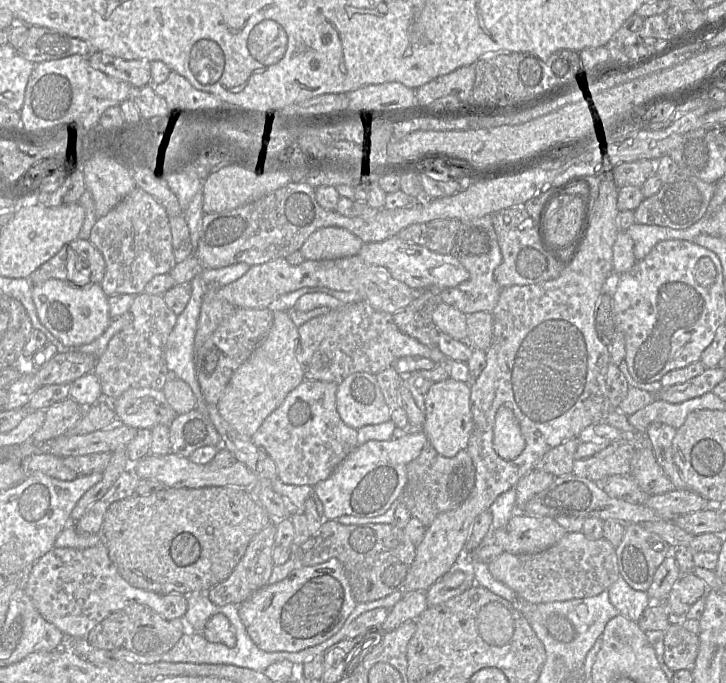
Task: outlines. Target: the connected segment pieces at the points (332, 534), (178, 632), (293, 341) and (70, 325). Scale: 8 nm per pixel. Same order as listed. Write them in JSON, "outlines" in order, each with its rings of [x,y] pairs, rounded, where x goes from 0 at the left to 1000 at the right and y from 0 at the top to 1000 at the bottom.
{"outlines":[[[[450,761],[438,779],[433,799],[420,808],[412,827],[430,829],[456,817],[466,818],[475,835],[489,880],[511,881],[552,864],[573,813],[573,798],[556,776],[543,767],[483,767],[474,769],[464,761]]],[[[180,884],[136,911],[117,936],[135,950],[174,950],[191,959],[220,959],[233,953],[258,921],[253,903],[231,908],[200,884]]],[[[379,455],[376,476],[346,521],[320,549],[306,581],[300,602],[307,613],[332,638],[346,643],[364,615],[382,599],[395,578],[419,558],[420,537],[410,527],[412,486],[395,455]]],[[[67,408],[44,420],[44,436],[56,473],[95,510],[107,510],[128,501],[145,486],[154,470],[149,433],[135,414],[106,420],[98,411]]]]}

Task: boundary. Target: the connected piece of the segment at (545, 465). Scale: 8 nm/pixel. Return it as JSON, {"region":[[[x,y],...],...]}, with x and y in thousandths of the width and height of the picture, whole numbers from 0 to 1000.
{"region":[[[785,643],[755,660],[734,688],[759,693],[764,698],[782,695],[791,687],[791,666],[800,643]]]}

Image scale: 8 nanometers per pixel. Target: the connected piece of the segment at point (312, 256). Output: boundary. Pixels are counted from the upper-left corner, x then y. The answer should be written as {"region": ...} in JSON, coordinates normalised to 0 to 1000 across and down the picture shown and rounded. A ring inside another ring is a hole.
{"region":[[[452,331],[434,337],[413,363],[420,381],[453,381],[492,373],[499,351],[481,337]]]}

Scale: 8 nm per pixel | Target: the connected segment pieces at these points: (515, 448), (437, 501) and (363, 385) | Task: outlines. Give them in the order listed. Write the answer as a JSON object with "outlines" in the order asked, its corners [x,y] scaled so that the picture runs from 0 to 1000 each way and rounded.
{"outlines":[[[[689,596],[683,605],[679,654],[696,673],[712,671],[723,656],[723,643],[715,621],[707,602],[700,596]]],[[[588,644],[576,669],[559,681],[559,695],[561,706],[554,722],[554,735],[567,757],[590,772],[605,753],[632,744],[643,732],[654,712],[656,690],[642,657],[621,671],[612,669]]],[[[486,546],[464,564],[463,599],[471,616],[488,628],[539,613],[517,549]]]]}

